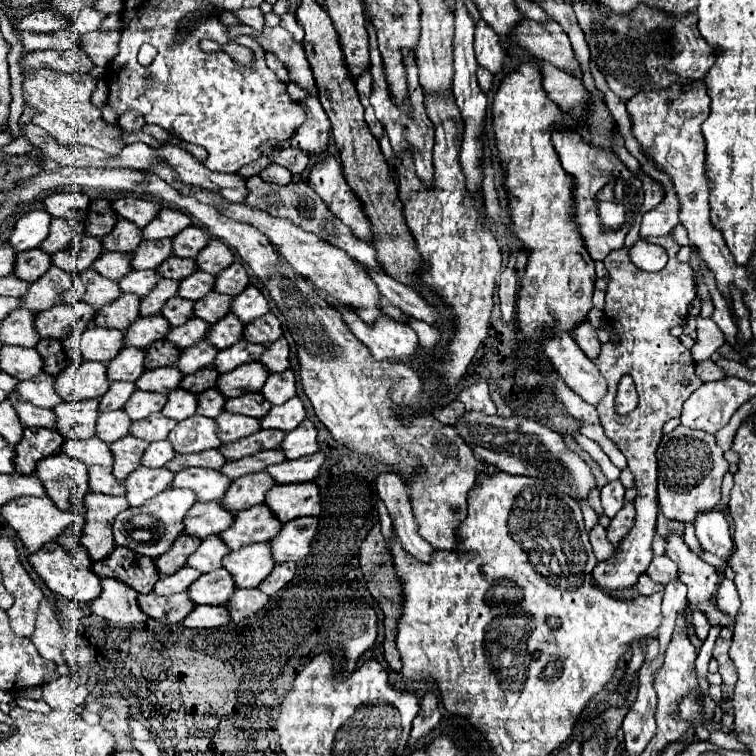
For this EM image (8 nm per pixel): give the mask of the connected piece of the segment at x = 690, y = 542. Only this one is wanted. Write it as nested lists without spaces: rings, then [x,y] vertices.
[[[688,524],[688,526],[686,526],[686,530],[684,530],[684,542],[686,542],[686,546],[688,546],[688,548],[692,548],[698,556],[704,552],[704,550],[702,550],[702,546],[698,544],[698,538],[696,538],[696,534],[694,534],[694,526],[692,526],[692,524]]]

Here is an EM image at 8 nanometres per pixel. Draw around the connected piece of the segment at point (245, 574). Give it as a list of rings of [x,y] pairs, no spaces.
[[[248,544],[246,548],[232,550],[222,560],[222,566],[232,574],[238,588],[256,588],[274,568],[268,544]]]

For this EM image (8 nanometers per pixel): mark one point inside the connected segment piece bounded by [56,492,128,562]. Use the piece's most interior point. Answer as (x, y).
(96, 537)

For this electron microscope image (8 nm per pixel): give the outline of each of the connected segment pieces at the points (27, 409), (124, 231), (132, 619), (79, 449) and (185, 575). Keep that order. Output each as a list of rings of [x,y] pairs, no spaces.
[[[10,392],[8,396],[10,404],[14,406],[20,422],[28,428],[54,428],[54,412],[46,410],[46,408],[36,408],[34,404],[28,404],[26,400],[20,400],[14,392]]]
[[[118,220],[114,230],[102,236],[102,248],[112,252],[132,252],[142,242],[140,228],[130,220]]]
[[[102,578],[100,584],[102,584],[102,594],[88,604],[96,616],[112,624],[136,624],[148,620],[144,612],[138,608],[136,602],[138,592],[134,592],[120,580],[112,578]]]
[[[96,436],[88,440],[66,440],[62,444],[62,450],[86,466],[92,466],[92,464],[112,466],[110,448],[102,440],[96,440]]]
[[[184,566],[182,570],[170,574],[170,576],[160,576],[160,580],[154,584],[154,594],[158,596],[170,596],[170,594],[178,594],[178,592],[186,592],[188,586],[200,576],[198,570]]]

